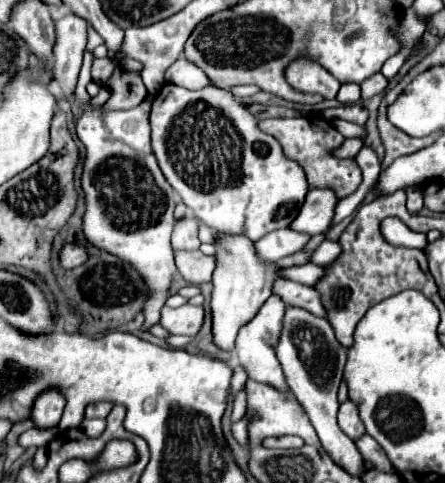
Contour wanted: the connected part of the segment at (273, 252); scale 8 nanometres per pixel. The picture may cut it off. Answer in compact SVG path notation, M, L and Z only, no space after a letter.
M278 229L276 233L268 233L268 237L256 241L256 253L258 257L264 257L268 261L278 261L304 249L308 241L308 233L298 233L294 229Z

